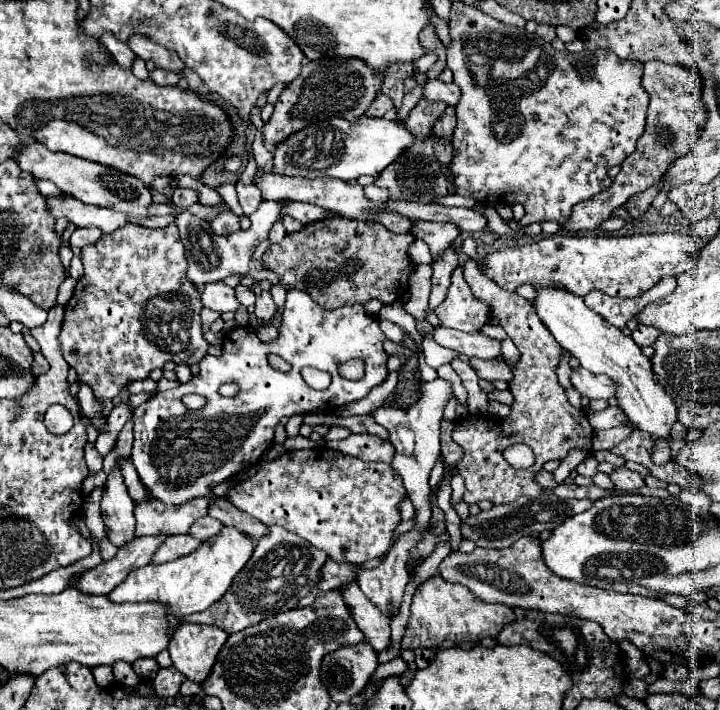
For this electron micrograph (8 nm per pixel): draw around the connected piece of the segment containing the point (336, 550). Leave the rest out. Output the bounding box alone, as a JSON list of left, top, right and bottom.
[225,448,405,564]

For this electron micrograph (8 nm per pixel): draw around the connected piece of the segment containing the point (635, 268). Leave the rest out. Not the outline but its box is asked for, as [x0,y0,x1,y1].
[481,234,703,298]

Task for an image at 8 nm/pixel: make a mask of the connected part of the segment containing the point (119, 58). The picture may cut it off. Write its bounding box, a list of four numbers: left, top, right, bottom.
[100,33,135,69]

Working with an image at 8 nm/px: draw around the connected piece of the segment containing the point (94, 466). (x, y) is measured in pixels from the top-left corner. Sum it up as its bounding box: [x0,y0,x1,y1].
[85,444,103,474]

